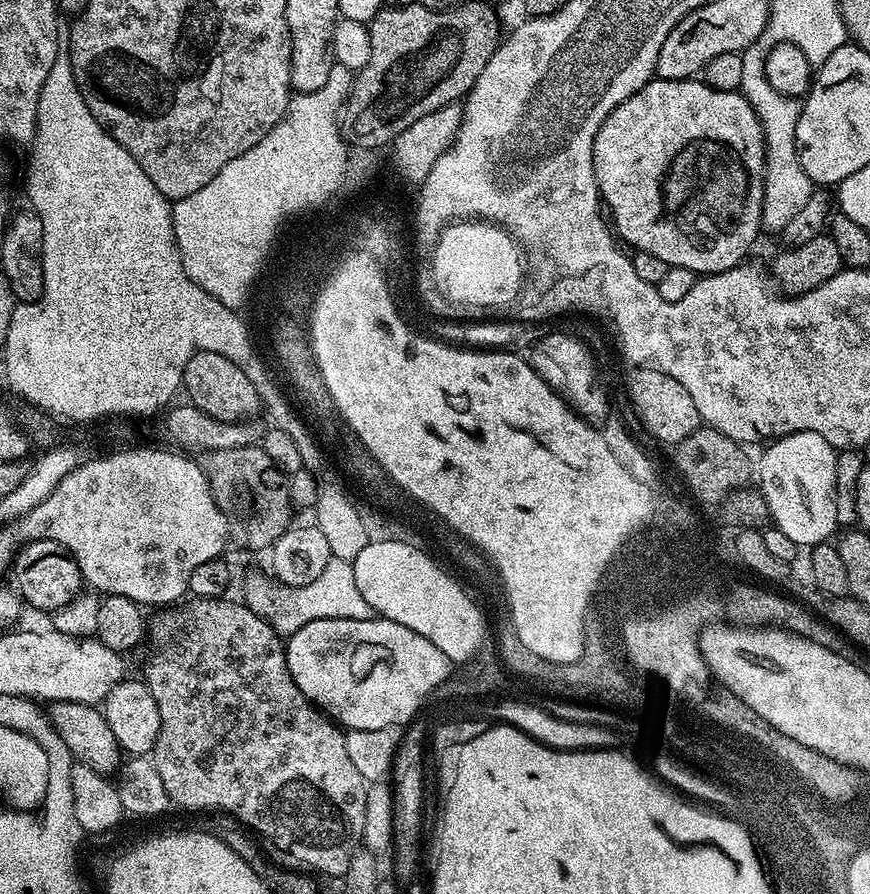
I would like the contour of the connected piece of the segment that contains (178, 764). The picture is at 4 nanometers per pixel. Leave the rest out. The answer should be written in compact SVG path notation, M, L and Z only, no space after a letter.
M199 598L193 599L193 604L185 603L184 609L180 609L180 606L173 607L171 610L160 610L156 616L156 621L151 621L150 624L150 636L156 639L156 649L152 652L152 657L148 660L148 676L146 675L146 683L150 694L154 694L154 702L158 702L158 718L160 719L160 733L156 739L156 747L152 749L150 756L156 765L158 770L158 778L162 780L162 786L166 786L166 794L169 801L173 805L176 804L180 808L202 808L201 810L215 810L217 813L227 813L230 816L235 817L247 826L253 833L265 836L268 840L273 840L277 849L281 847L292 848L292 852L301 858L301 861L307 861L307 866L310 866L316 874L322 873L325 869L328 870L328 874L339 873L342 874L346 870L346 859L348 858L348 852L354 850L356 845L361 843L362 834L362 822L366 818L366 782L362 778L362 774L358 774L358 770L354 770L354 762L350 762L350 754L346 754L346 742L344 741L344 732L325 713L321 712L317 705L310 703L308 699L300 695L298 686L294 686L294 682L290 678L288 673L288 667L286 666L286 658L284 657L284 644L281 637L275 632L275 630L269 626L256 612L250 611L247 604L243 602L237 602L228 600L229 598L221 598L218 600L201 600Z

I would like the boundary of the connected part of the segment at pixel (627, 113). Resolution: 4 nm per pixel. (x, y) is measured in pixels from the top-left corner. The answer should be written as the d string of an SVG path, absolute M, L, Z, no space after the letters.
M653 78L642 90L638 90L630 98L623 100L606 118L606 122L598 130L594 138L592 161L594 162L594 178L598 182L601 201L608 203L614 212L614 232L629 249L636 252L654 254L654 258L662 258L669 268L682 266L697 274L725 272L736 267L745 259L744 256L752 248L752 243L762 233L764 223L764 170L766 167L766 149L764 147L764 127L753 108L752 103L739 91L727 92L724 88L711 88L703 84L703 79L662 80Z

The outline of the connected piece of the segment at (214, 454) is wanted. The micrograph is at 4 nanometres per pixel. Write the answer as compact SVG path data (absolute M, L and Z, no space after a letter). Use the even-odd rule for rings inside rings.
M263 447L214 448L205 451L202 467L206 482L210 482L210 494L228 523L231 543L244 548L271 549L290 527L292 503L309 509L315 501L318 482L309 469L301 468L289 477L288 488L284 485L285 473L264 453ZM204 459L204 460L203 460ZM289 496L289 497L288 497Z

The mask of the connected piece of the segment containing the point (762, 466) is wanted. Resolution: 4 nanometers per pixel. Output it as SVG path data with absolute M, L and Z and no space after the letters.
M792 432L789 436L773 439L758 460L759 495L768 504L771 523L790 542L797 546L811 546L831 541L832 531L838 528L836 505L836 457L837 449L813 432Z

